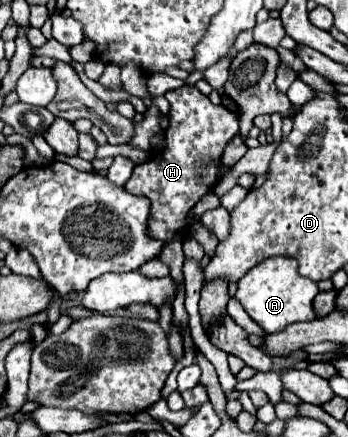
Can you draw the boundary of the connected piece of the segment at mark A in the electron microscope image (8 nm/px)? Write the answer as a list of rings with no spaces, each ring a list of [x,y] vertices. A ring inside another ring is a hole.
[[[269,257],[255,265],[247,275],[239,281],[237,287],[237,299],[247,311],[247,315],[265,329],[265,333],[277,333],[283,331],[291,323],[299,321],[313,321],[313,299],[319,293],[317,283],[299,275],[297,261],[289,257]]]

